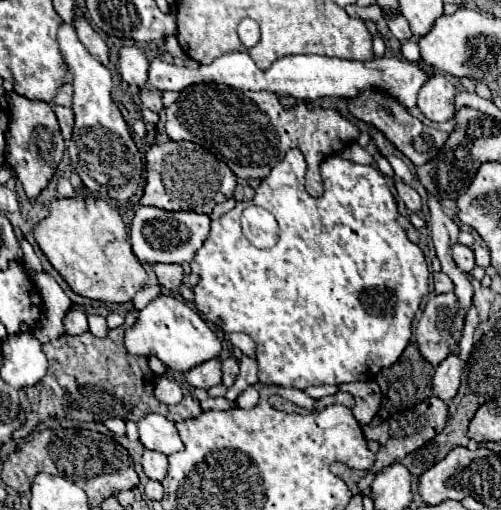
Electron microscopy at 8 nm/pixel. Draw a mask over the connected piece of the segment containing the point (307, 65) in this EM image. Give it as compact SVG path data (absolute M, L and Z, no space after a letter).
M243 19L237 32L244 46L242 51L222 55L216 61L212 61L210 65L200 65L198 69L176 67L174 63L152 59L150 71L148 71L150 85L160 91L182 91L184 87L194 85L194 83L212 83L214 81L214 83L224 83L224 85L240 89L240 91L246 91L246 89L272 91L272 93L290 95L296 99L354 97L366 87L382 87L392 97L396 97L404 107L416 107L418 91L430 77L418 63L410 63L406 59L400 61L398 57L382 57L382 59L358 63L358 61L344 61L344 59L332 59L332 57L320 57L320 55L290 55L290 57L278 59L268 71L260 71L248 53L260 39L258 24L254 20Z

